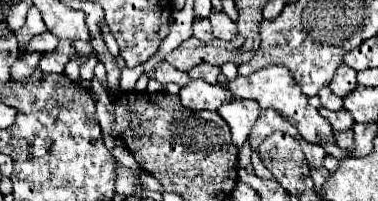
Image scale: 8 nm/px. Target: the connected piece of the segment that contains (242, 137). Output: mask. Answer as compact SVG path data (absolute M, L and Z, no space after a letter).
M233 95L233 99L229 101L229 105L223 105L223 109L217 111L227 125L231 127L231 135L233 135L233 145L237 149L241 149L241 145L247 141L251 127L255 125L257 117L259 117L259 103L255 101L245 101Z

